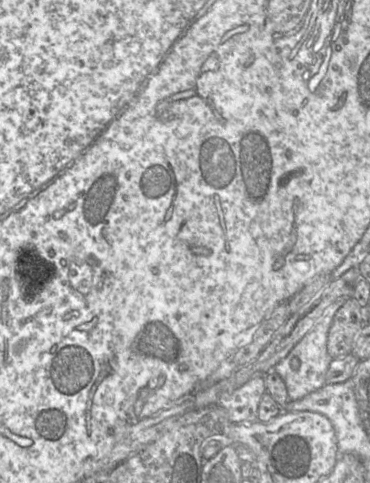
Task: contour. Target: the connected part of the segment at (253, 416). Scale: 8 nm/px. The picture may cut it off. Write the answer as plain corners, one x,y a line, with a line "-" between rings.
256,375
238,389
220,394
215,405
223,408
233,423
252,423
257,420
259,403
265,393
265,375

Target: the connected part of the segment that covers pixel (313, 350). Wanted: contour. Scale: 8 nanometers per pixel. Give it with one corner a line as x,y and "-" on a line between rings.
341,296
328,306
312,330
272,369
284,381
290,401
302,399
326,385
326,373
332,361
327,351
328,332
336,312
349,298

